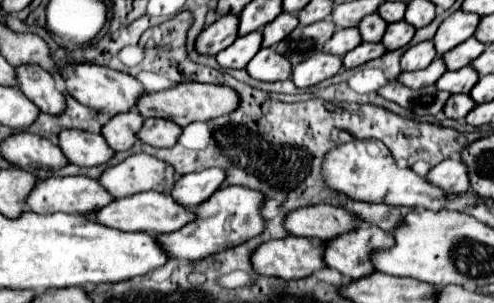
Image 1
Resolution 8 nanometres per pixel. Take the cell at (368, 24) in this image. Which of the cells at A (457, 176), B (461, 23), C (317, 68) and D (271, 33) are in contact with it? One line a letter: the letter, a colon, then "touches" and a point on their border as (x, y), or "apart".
A: apart
B: apart
C: apart
D: apart

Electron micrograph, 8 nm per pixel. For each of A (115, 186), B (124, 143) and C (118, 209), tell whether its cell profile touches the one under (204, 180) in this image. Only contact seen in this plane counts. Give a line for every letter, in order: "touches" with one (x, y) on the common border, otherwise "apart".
A: touches (173, 185)
B: apart
C: touches (176, 201)

